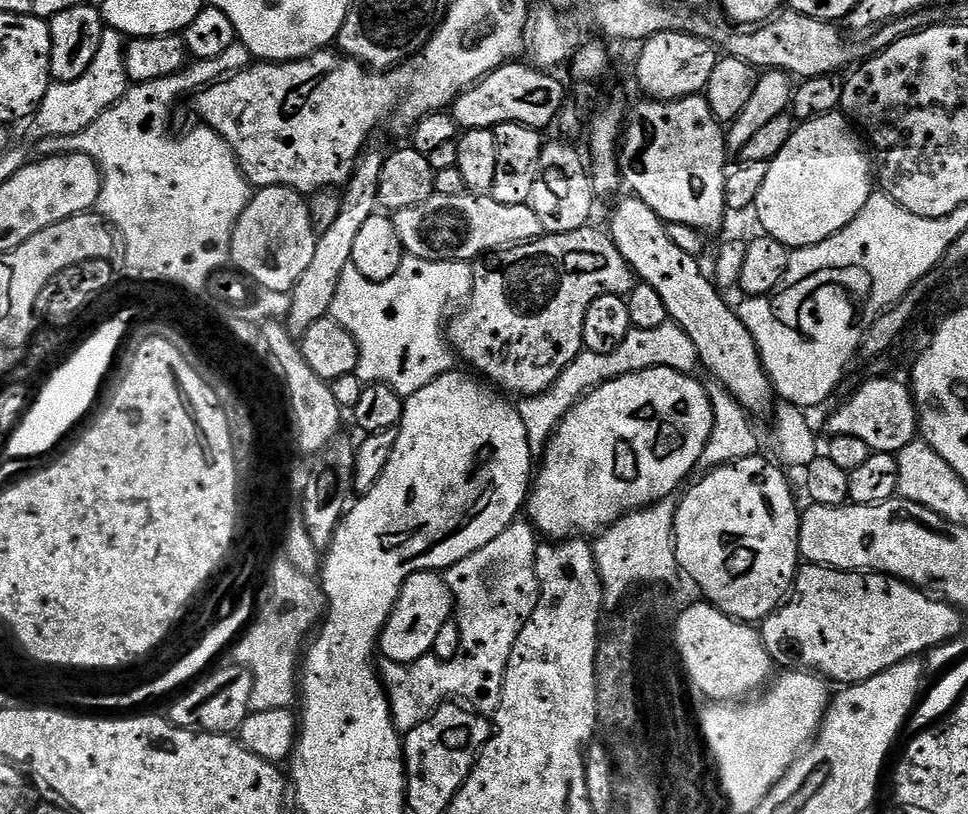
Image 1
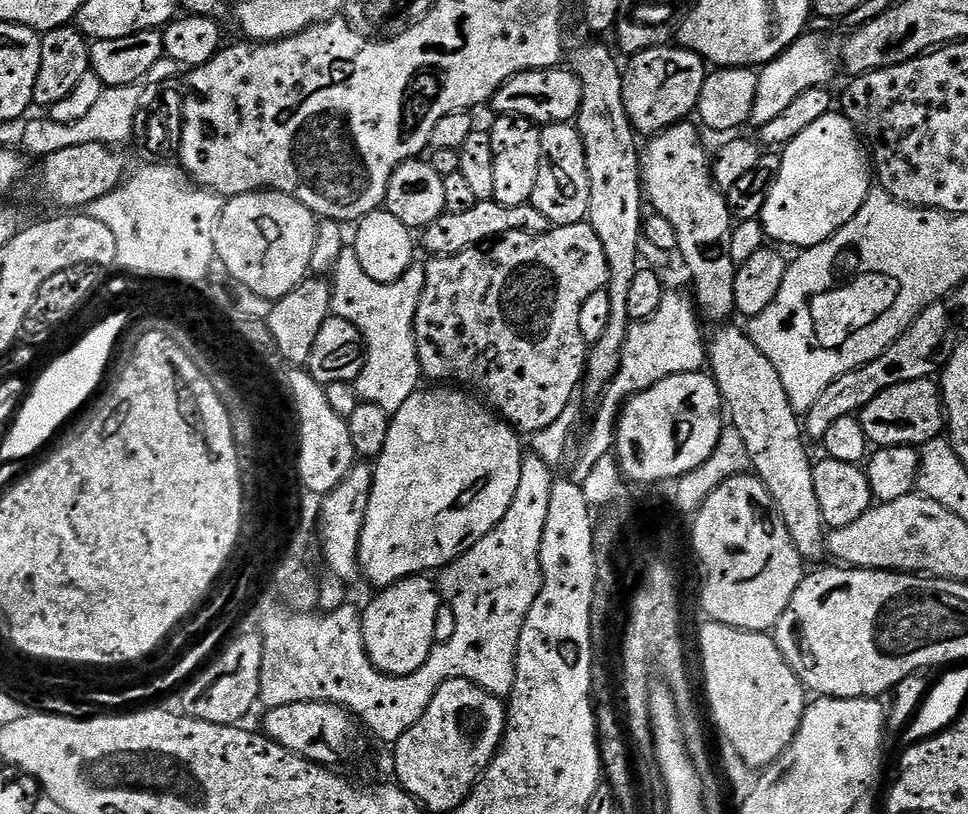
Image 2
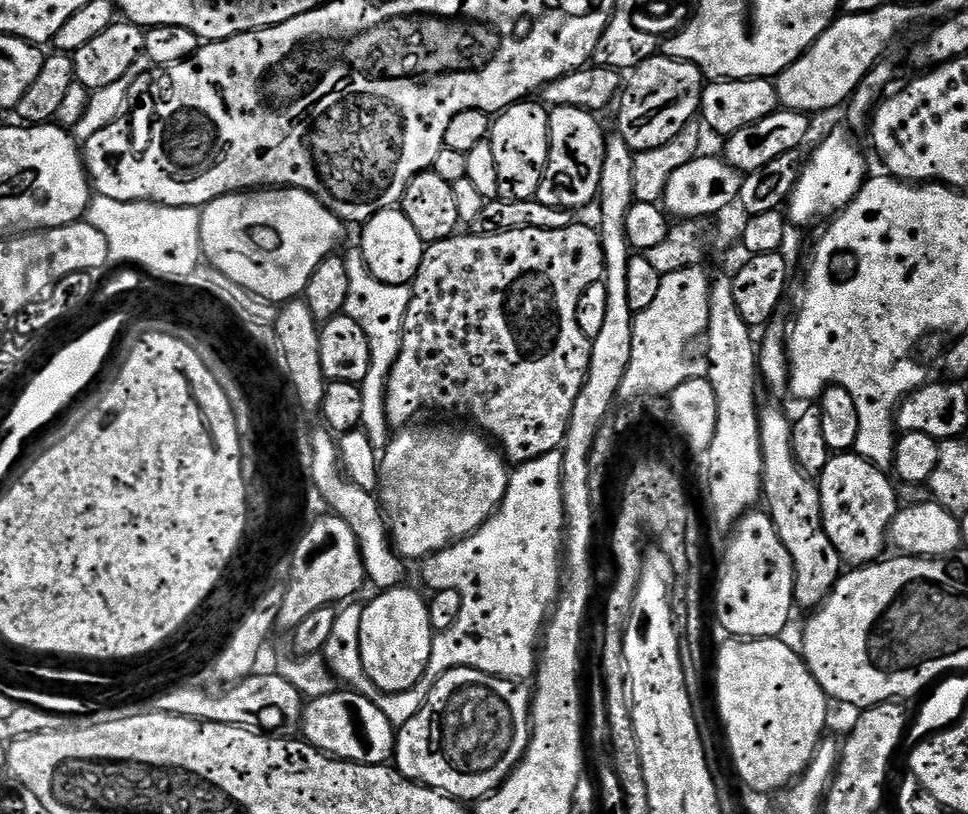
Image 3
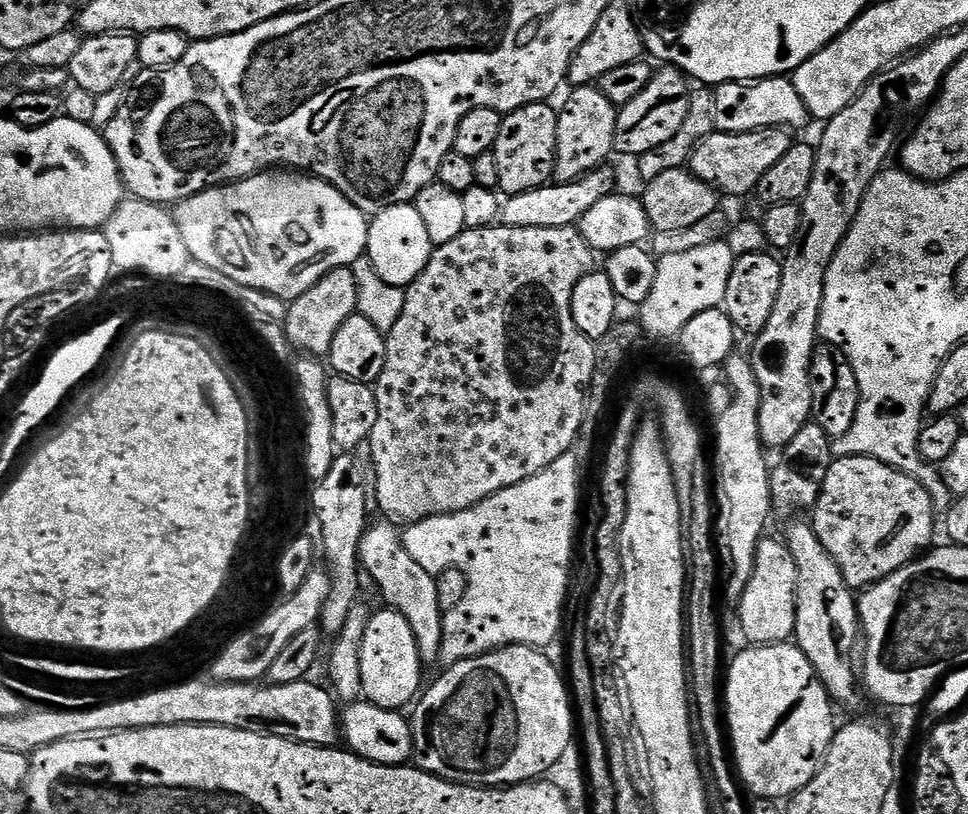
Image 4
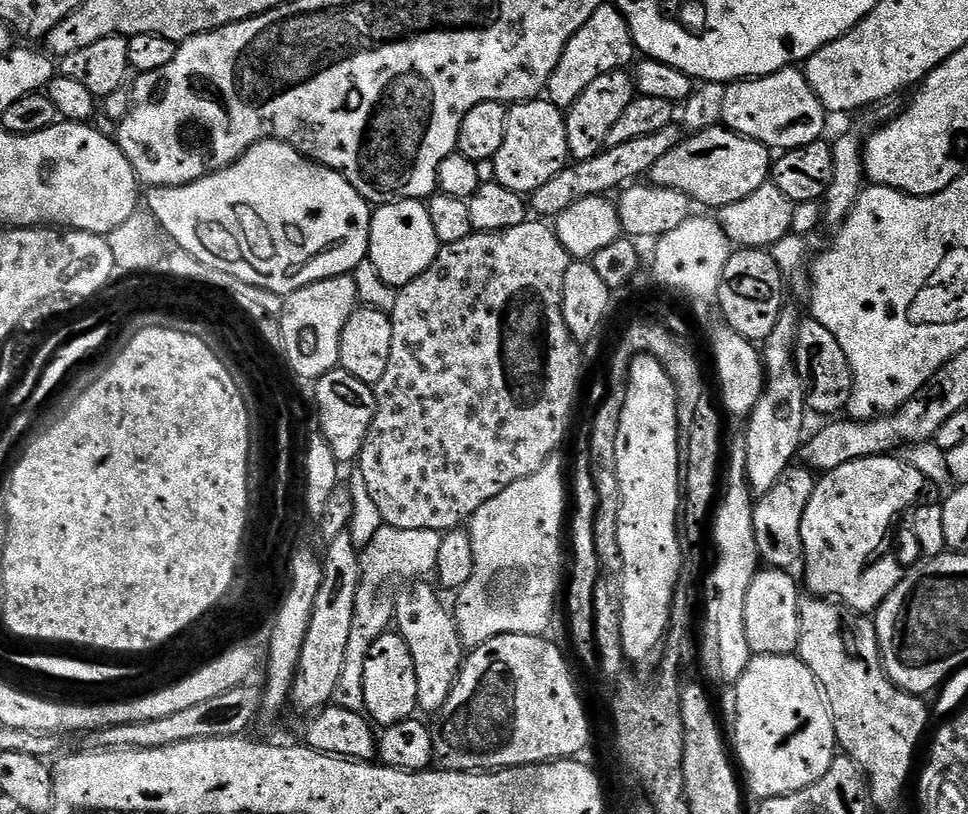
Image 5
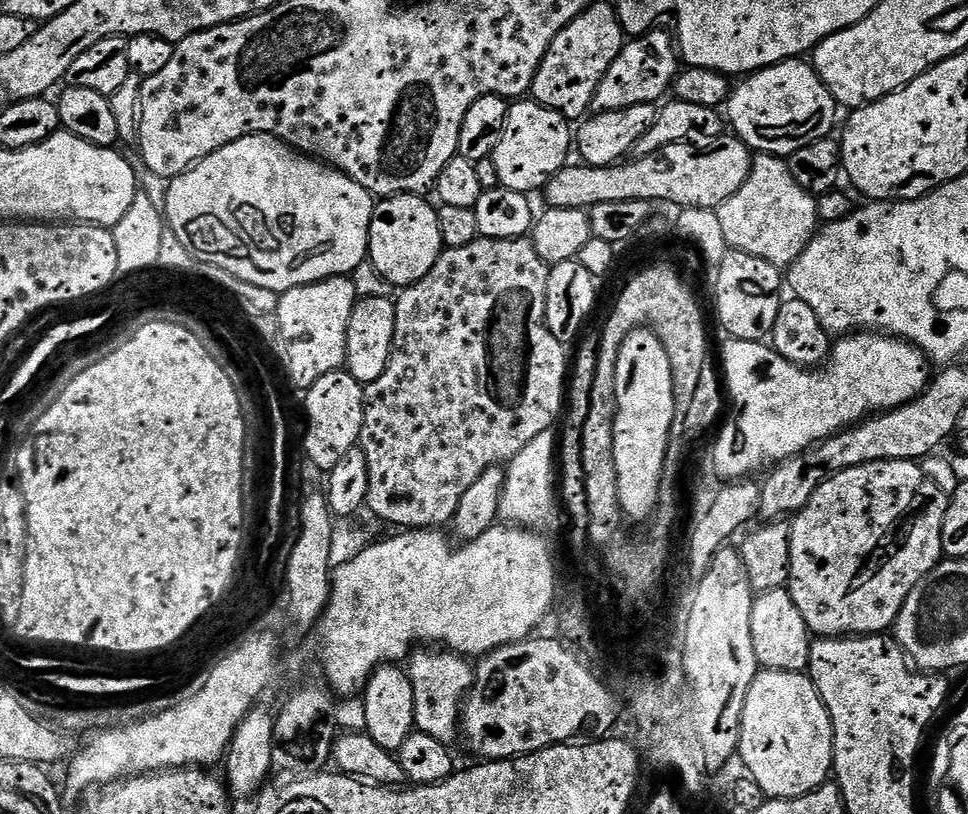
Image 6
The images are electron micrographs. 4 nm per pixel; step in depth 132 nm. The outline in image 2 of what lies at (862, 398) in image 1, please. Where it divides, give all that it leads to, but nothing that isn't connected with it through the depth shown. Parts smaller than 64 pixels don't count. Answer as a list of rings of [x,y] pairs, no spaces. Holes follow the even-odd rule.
[[[935,379],[902,382],[902,386],[890,386],[890,390],[882,390],[878,398],[864,405],[858,413],[858,419],[869,445],[876,448],[886,446],[916,448],[931,440],[941,439],[946,428],[944,397]]]

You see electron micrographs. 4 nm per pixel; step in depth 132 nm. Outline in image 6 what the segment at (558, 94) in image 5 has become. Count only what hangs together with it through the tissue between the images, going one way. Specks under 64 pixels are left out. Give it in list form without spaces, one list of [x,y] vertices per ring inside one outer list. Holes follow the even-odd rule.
[[[589,3],[584,13],[574,18],[574,22],[566,25],[554,42],[550,42],[550,50],[546,50],[546,58],[542,58],[538,74],[534,74],[531,99],[562,114],[569,122],[583,121],[589,115],[598,82],[602,82],[606,70],[610,70],[610,62],[618,58],[626,43],[625,25],[621,17],[620,20],[616,17],[617,9],[608,4]]]

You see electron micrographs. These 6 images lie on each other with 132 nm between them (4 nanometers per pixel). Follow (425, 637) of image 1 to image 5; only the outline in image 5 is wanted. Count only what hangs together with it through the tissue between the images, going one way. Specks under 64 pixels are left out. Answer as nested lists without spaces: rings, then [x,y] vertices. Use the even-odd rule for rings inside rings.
[[[389,630],[370,647],[365,662],[365,702],[363,711],[376,726],[397,724],[403,720],[413,719],[418,712],[418,677],[414,675],[414,658],[410,658],[410,646],[401,638],[399,632]]]

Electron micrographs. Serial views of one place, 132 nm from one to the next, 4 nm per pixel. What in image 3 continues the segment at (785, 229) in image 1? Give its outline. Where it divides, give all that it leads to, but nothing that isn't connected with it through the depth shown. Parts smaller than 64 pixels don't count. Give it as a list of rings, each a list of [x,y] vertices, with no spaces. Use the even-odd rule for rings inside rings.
[[[843,127],[836,128],[807,157],[804,169],[786,205],[786,219],[789,225],[812,224],[815,220],[827,221],[843,212],[844,207],[860,192],[869,175],[868,164],[860,148],[847,136]]]

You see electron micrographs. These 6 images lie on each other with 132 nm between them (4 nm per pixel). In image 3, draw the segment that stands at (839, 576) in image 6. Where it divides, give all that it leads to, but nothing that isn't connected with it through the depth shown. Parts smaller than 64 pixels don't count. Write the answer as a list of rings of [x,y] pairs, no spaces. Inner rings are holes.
[[[860,454],[833,455],[828,467],[820,471],[818,487],[824,529],[841,561],[849,560],[849,565],[871,564],[885,555],[884,543],[889,543],[892,519],[902,507],[897,485],[888,481],[888,475]]]

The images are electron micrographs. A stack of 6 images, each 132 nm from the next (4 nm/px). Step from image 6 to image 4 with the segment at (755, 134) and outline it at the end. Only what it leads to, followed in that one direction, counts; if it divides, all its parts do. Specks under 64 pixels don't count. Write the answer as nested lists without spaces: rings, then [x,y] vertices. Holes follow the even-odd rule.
[[[769,76],[766,80],[721,84],[715,89],[713,114],[715,131],[753,132],[759,128],[787,128],[797,130],[810,124],[810,117],[798,90],[794,90],[788,76]]]

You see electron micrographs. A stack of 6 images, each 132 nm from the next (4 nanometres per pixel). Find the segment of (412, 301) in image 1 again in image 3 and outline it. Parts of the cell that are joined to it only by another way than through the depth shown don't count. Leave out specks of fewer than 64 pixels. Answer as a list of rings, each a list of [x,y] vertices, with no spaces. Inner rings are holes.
[[[352,250],[344,256],[346,274],[350,274],[350,294],[346,294],[346,306],[343,315],[354,318],[358,326],[362,326],[362,334],[366,334],[366,342],[370,342],[370,370],[366,370],[366,378],[359,384],[362,390],[362,418],[360,427],[364,429],[366,438],[370,438],[370,446],[377,450],[387,448],[394,432],[386,418],[386,386],[388,375],[400,353],[404,319],[406,310],[412,301],[412,290],[406,284],[387,284],[378,282],[370,274],[364,256],[359,250]]]

